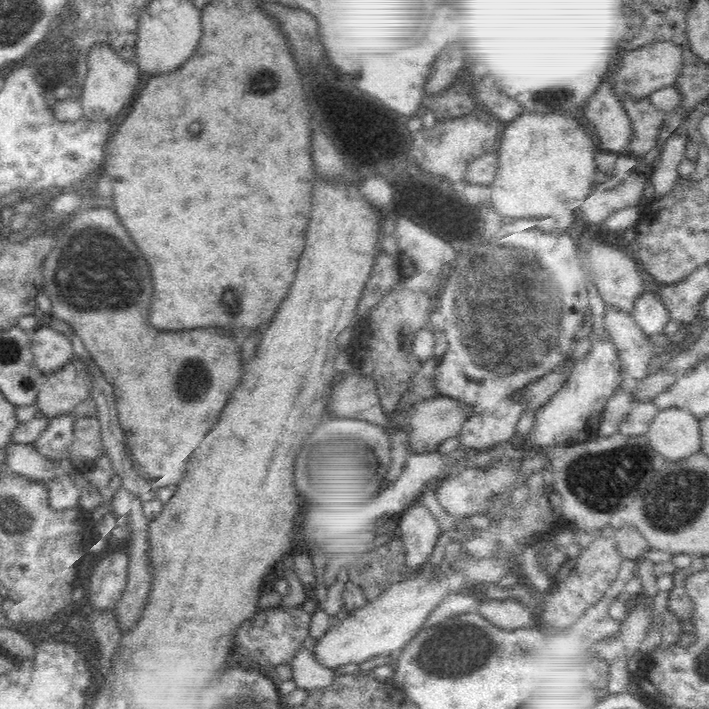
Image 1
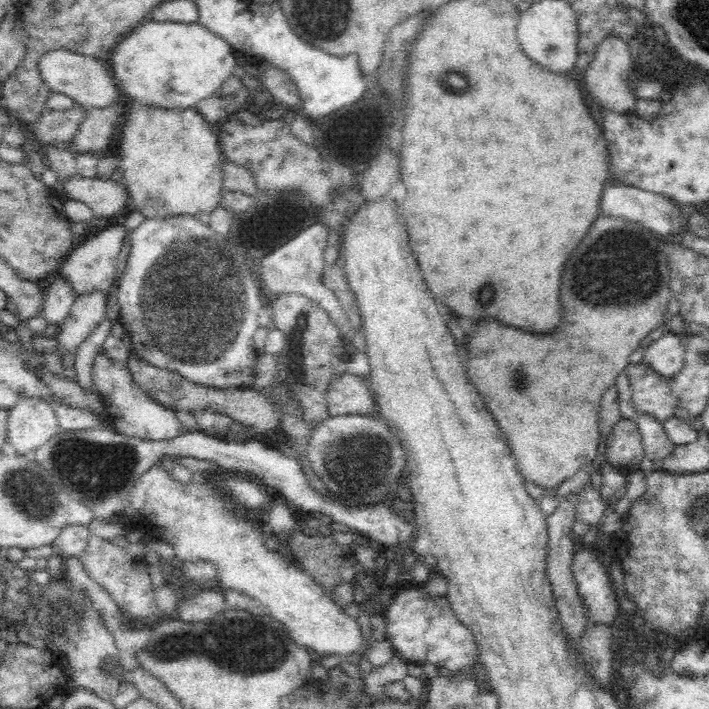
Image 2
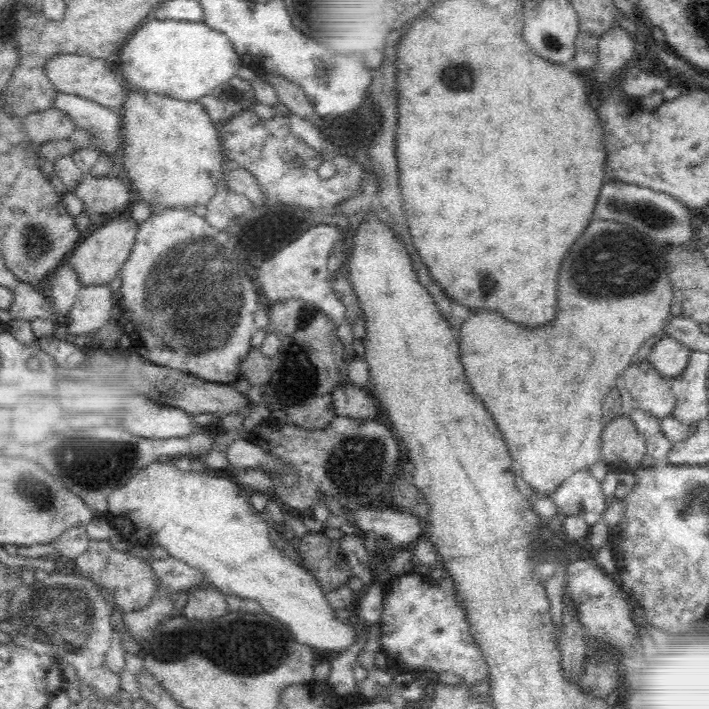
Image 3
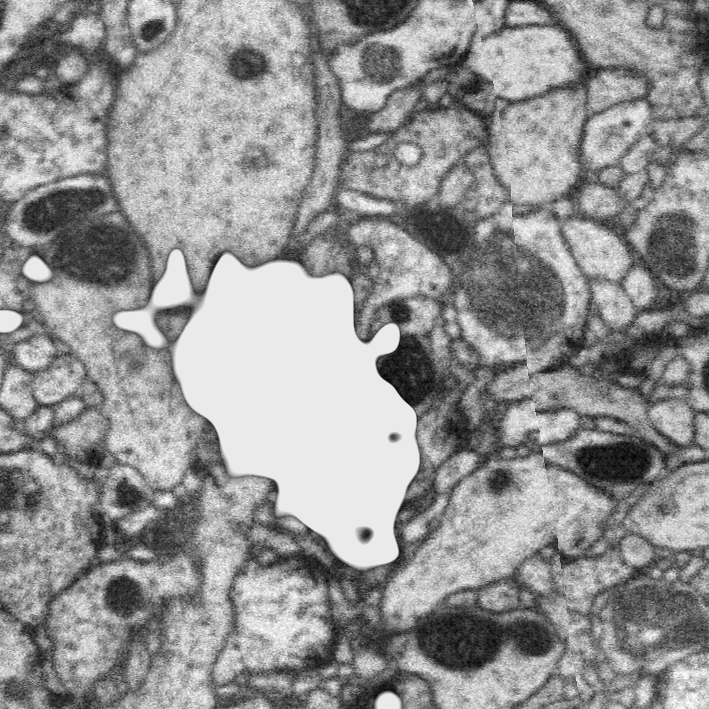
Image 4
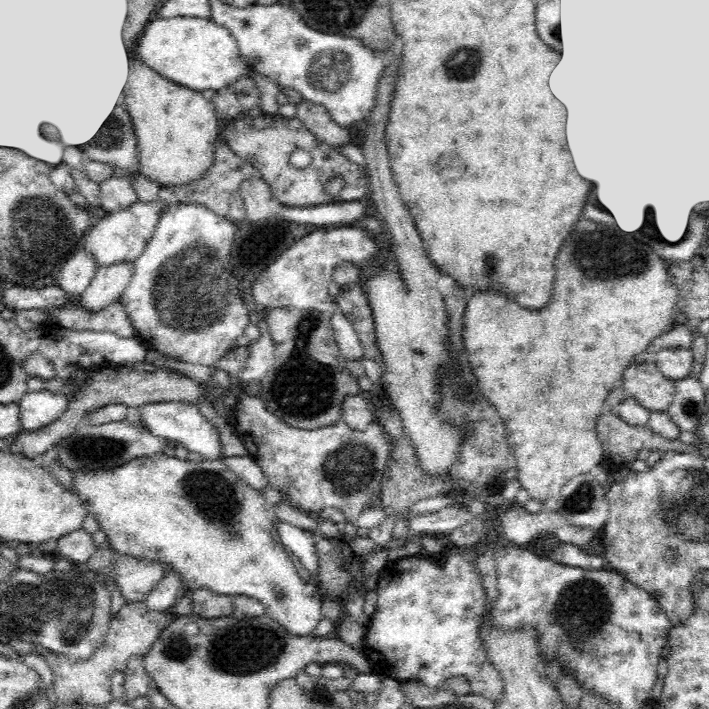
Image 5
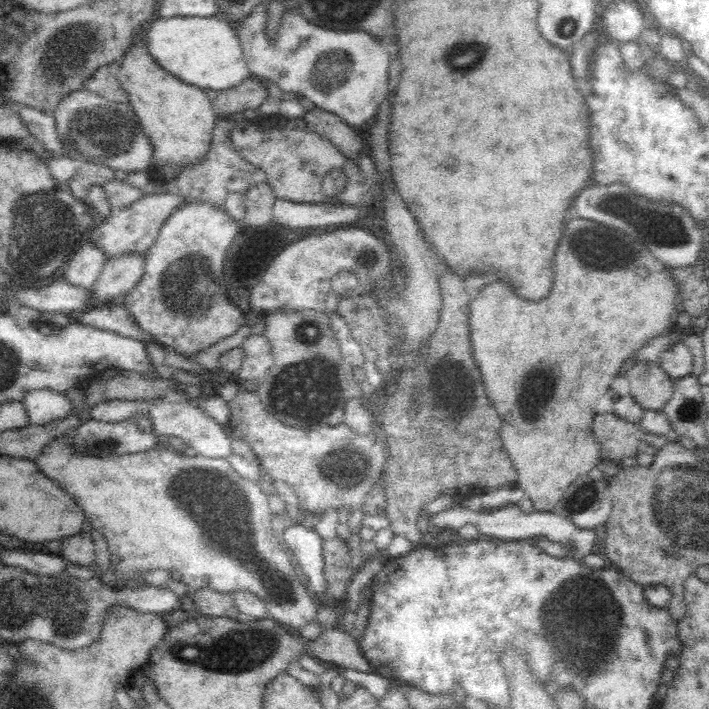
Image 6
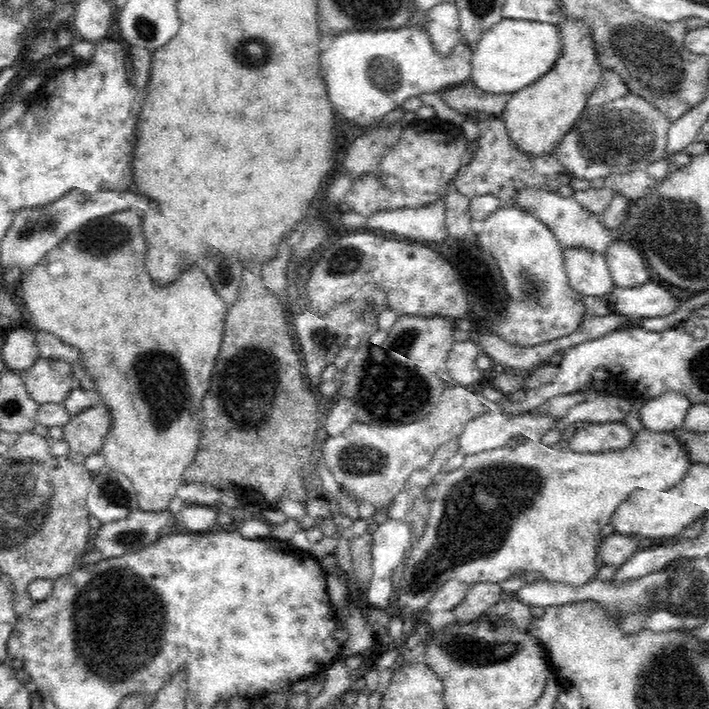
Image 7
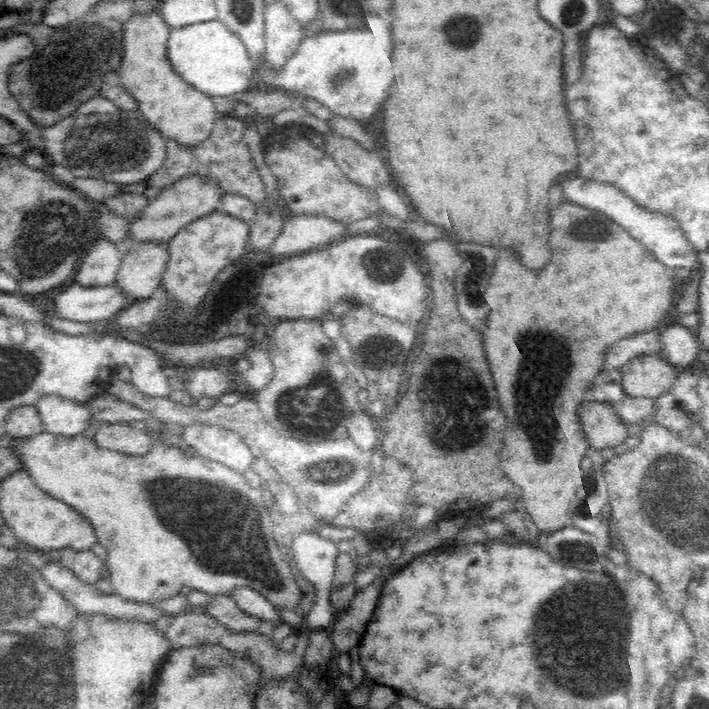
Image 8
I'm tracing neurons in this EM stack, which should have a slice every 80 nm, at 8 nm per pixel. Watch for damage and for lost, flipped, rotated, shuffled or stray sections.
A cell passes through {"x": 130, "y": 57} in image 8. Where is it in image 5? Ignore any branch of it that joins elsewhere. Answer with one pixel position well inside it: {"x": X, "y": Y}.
{"x": 176, "y": 128}

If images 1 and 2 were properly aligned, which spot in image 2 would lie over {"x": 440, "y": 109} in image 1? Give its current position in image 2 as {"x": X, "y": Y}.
{"x": 275, "y": 114}

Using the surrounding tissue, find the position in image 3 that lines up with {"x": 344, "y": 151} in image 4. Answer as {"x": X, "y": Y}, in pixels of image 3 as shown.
{"x": 363, "y": 158}

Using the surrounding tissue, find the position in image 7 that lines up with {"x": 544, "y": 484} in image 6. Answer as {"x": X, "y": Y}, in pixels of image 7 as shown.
{"x": 155, "y": 479}

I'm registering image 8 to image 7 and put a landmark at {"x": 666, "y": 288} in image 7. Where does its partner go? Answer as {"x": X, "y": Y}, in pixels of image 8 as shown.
{"x": 54, "y": 292}

